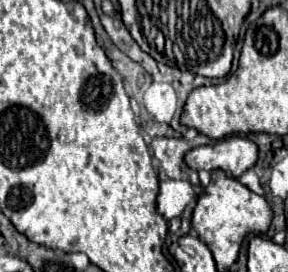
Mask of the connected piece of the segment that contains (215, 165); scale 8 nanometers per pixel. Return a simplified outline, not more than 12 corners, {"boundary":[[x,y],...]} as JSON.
{"boundary":[[226,137],[186,153],[194,171],[240,177],[258,159],[244,137]]}

